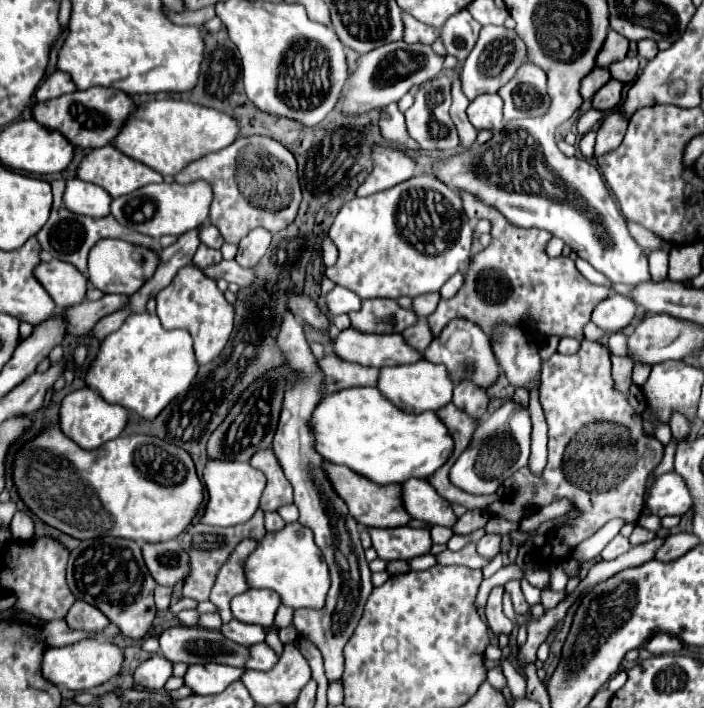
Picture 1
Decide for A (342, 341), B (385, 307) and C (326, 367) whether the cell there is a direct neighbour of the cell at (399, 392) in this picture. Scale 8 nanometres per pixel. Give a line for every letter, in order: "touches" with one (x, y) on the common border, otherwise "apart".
A: touches (400, 364)
B: apart
C: touches (377, 377)

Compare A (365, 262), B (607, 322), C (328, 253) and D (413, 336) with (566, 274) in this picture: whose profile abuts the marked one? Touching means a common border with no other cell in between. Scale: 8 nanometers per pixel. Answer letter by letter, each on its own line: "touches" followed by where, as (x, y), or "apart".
A: touches (463, 207)
B: touches (597, 304)
C: apart
D: touches (429, 327)

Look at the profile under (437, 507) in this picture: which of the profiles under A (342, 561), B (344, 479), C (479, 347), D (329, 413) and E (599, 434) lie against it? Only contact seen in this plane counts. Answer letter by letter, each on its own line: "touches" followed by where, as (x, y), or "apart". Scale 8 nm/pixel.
A: apart
B: touches (402, 503)
C: apart
D: touches (413, 477)
E: touches (437, 491)

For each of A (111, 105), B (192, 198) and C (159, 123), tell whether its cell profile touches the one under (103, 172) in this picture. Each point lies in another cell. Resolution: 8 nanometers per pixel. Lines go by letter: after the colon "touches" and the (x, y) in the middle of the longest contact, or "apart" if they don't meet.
A: touches (100, 146)
B: touches (138, 188)
C: touches (136, 160)

